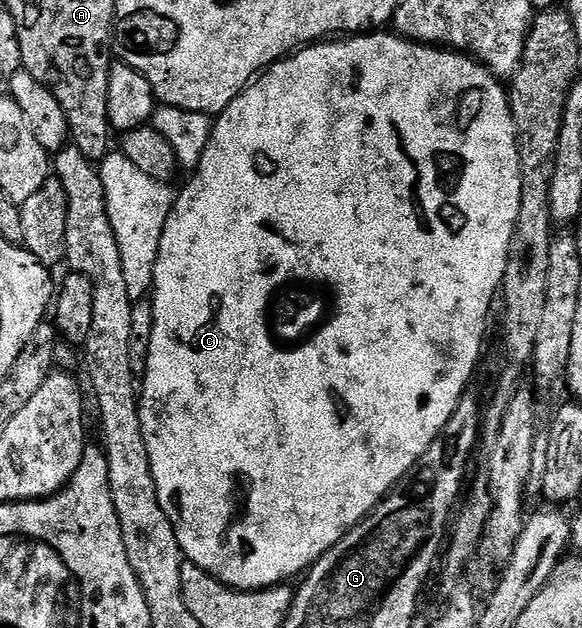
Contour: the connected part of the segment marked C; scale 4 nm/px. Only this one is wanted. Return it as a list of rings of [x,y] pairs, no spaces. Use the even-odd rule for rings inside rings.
[[[370,30],[370,31],[368,31],[368,32],[366,32],[366,33],[364,33],[364,34],[353,34],[353,35],[350,35],[350,36],[349,36],[349,37],[348,37],[348,38],[333,38],[333,39],[330,39],[330,40],[329,40],[329,41],[328,41],[328,42],[318,42],[318,43],[316,43],[316,44],[311,44],[311,45],[308,45],[308,46],[306,46],[306,47],[304,47],[304,48],[302,48],[302,49],[300,49],[300,50],[298,50],[298,51],[296,51],[296,52],[294,52],[294,53],[292,53],[292,54],[290,54],[290,55],[288,55],[288,56],[286,56],[286,57],[285,57],[285,59],[283,59],[283,60],[279,60],[279,61],[277,61],[277,63],[276,63],[276,64],[272,64],[272,65],[271,65],[271,66],[270,66],[270,68],[266,68],[266,69],[265,69],[265,71],[264,71],[264,72],[262,72],[262,73],[261,73],[261,75],[260,75],[260,76],[258,76],[258,77],[257,77],[257,79],[256,79],[256,80],[254,80],[254,81],[253,81],[253,83],[252,83],[252,84],[250,84],[250,85],[249,85],[249,87],[248,87],[248,88],[246,88],[246,89],[245,89],[245,91],[244,91],[244,92],[240,92],[240,93],[239,93],[239,95],[238,95],[238,96],[237,96],[237,97],[236,97],[236,98],[235,98],[235,102],[231,102],[231,106],[227,106],[227,110],[223,110],[223,111],[222,111],[222,112],[221,112],[221,114],[220,114],[220,116],[218,116],[218,117],[216,117],[216,119],[214,119],[214,120],[213,120],[213,129],[212,129],[212,130],[211,130],[211,138],[210,138],[210,139],[209,139],[209,141],[208,141],[208,142],[207,142],[207,150],[203,150],[203,158],[202,158],[202,159],[201,159],[201,161],[200,161],[200,162],[199,162],[199,166],[198,166],[198,167],[197,167],[197,168],[196,168],[196,169],[195,169],[195,171],[194,171],[194,172],[193,172],[193,173],[192,173],[192,175],[190,175],[190,176],[193,176],[193,177],[191,177],[191,178],[190,178],[190,180],[189,180],[189,185],[187,185],[187,186],[186,186],[186,188],[185,188],[185,189],[183,189],[183,190],[182,190],[182,192],[180,192],[180,191],[178,191],[178,192],[177,192],[177,193],[176,193],[176,196],[175,196],[175,199],[174,199],[174,201],[173,201],[173,209],[172,209],[172,210],[171,210],[171,214],[170,214],[170,215],[169,215],[169,217],[168,217],[168,218],[167,218],[167,226],[163,226],[163,238],[162,238],[162,239],[161,239],[161,241],[160,241],[160,242],[159,242],[159,258],[158,258],[158,259],[157,259],[157,261],[156,261],[156,262],[155,262],[155,278],[154,278],[154,279],[153,279],[153,291],[152,291],[152,293],[151,293],[151,299],[152,299],[152,302],[153,302],[153,310],[154,310],[154,332],[153,332],[153,333],[152,333],[152,334],[151,334],[151,342],[150,342],[150,352],[149,352],[149,353],[148,353],[148,354],[147,354],[147,358],[146,358],[146,370],[145,370],[145,372],[144,372],[144,375],[143,375],[143,379],[142,379],[142,380],[141,380],[141,381],[140,381],[140,384],[139,384],[139,403],[138,403],[138,406],[137,406],[137,409],[138,409],[138,410],[139,410],[139,418],[140,418],[140,419],[141,419],[141,433],[142,433],[142,434],[143,434],[143,442],[144,442],[144,443],[145,443],[145,445],[146,445],[146,446],[147,446],[147,458],[148,458],[148,459],[149,459],[149,461],[150,461],[150,462],[151,462],[151,474],[152,474],[152,475],[153,475],[153,477],[154,477],[154,478],[155,478],[155,490],[156,490],[156,491],[157,491],[157,493],[158,493],[158,494],[159,494],[159,506],[163,506],[163,514],[167,514],[167,518],[168,518],[168,519],[169,519],[169,521],[170,521],[170,522],[171,522],[171,526],[172,526],[172,527],[173,527],[173,529],[174,529],[174,530],[175,530],[175,538],[176,538],[176,539],[177,539],[177,541],[178,541],[178,542],[179,542],[179,546],[180,546],[180,547],[181,547],[181,555],[182,555],[182,557],[184,557],[184,559],[185,559],[185,560],[186,560],[186,561],[188,561],[188,563],[191,563],[191,564],[194,564],[194,565],[195,565],[195,566],[199,566],[199,567],[200,567],[200,568],[201,568],[201,569],[202,569],[202,570],[204,570],[204,572],[206,572],[206,573],[207,573],[207,574],[211,574],[211,575],[212,575],[212,576],[213,576],[213,577],[215,577],[215,578],[216,578],[216,580],[221,580],[221,581],[222,581],[222,582],[224,582],[224,583],[225,583],[225,584],[226,584],[226,586],[228,586],[228,587],[229,587],[229,588],[235,588],[235,589],[238,589],[238,590],[240,590],[240,591],[242,591],[242,592],[255,592],[255,591],[257,591],[257,589],[259,589],[259,588],[275,588],[275,587],[278,587],[278,586],[281,586],[281,585],[284,585],[284,584],[285,584],[285,583],[286,583],[286,582],[289,582],[289,579],[291,579],[291,578],[292,578],[292,576],[297,576],[297,575],[298,575],[298,576],[297,576],[297,577],[300,577],[300,576],[301,576],[301,575],[302,575],[302,574],[305,574],[305,573],[308,573],[308,571],[309,571],[309,569],[310,569],[310,568],[312,568],[312,567],[313,567],[313,565],[314,565],[314,564],[316,564],[316,562],[317,562],[317,559],[319,559],[319,558],[320,558],[320,556],[322,556],[322,555],[323,555],[323,554],[327,554],[327,550],[331,550],[331,549],[332,549],[332,548],[333,548],[333,547],[335,547],[335,546],[336,546],[336,544],[337,544],[337,543],[339,543],[339,541],[341,541],[341,539],[342,539],[342,538],[343,538],[343,537],[344,537],[344,536],[345,536],[345,535],[347,535],[347,534],[348,534],[348,532],[350,532],[350,530],[351,530],[351,529],[352,529],[352,528],[353,528],[353,527],[354,527],[354,526],[356,526],[356,525],[357,525],[357,523],[359,523],[359,521],[361,521],[361,520],[364,520],[364,519],[365,519],[365,517],[366,517],[366,516],[368,516],[368,515],[369,515],[369,513],[370,513],[370,512],[372,512],[372,511],[373,511],[373,509],[374,509],[374,508],[376,508],[376,507],[377,507],[377,505],[378,505],[378,504],[380,504],[380,503],[381,503],[381,501],[382,501],[382,500],[384,500],[384,499],[385,499],[385,497],[386,497],[386,496],[388,496],[388,495],[389,495],[389,492],[390,492],[390,491],[391,491],[391,489],[392,489],[392,488],[393,488],[393,487],[395,487],[395,486],[396,486],[396,485],[397,485],[397,483],[398,483],[398,482],[399,482],[399,481],[401,481],[401,480],[402,480],[402,479],[403,479],[403,478],[404,478],[404,477],[405,477],[405,475],[406,475],[406,474],[408,474],[408,473],[409,473],[409,472],[410,472],[410,470],[412,470],[412,469],[413,469],[413,467],[414,467],[414,466],[416,466],[416,465],[417,465],[417,463],[418,463],[418,462],[419,462],[419,458],[423,458],[423,454],[424,454],[424,453],[425,453],[425,452],[426,452],[426,451],[427,451],[427,449],[429,449],[429,447],[430,447],[430,446],[431,446],[431,442],[435,442],[435,438],[436,438],[436,437],[437,437],[437,436],[438,436],[438,435],[439,435],[439,433],[441,433],[441,431],[443,431],[443,429],[445,429],[445,427],[446,427],[446,426],[447,426],[447,422],[448,422],[448,421],[449,421],[449,419],[451,419],[451,417],[452,417],[452,416],[453,416],[453,415],[454,415],[454,414],[455,414],[455,406],[459,406],[459,402],[460,402],[460,401],[461,401],[461,395],[462,395],[462,394],[463,394],[463,393],[465,393],[465,391],[466,391],[466,390],[467,390],[467,389],[468,389],[468,388],[469,388],[469,387],[470,387],[470,384],[469,384],[469,379],[471,379],[471,378],[472,378],[472,376],[473,376],[473,371],[475,371],[475,370],[476,370],[476,368],[477,368],[477,363],[479,363],[479,362],[480,362],[480,360],[481,360],[481,347],[483,347],[483,346],[484,346],[484,344],[485,344],[485,327],[487,327],[487,326],[488,326],[488,324],[489,324],[489,311],[491,311],[491,310],[492,310],[492,308],[493,308],[493,299],[495,299],[495,298],[496,298],[496,296],[497,296],[497,299],[498,299],[498,296],[499,296],[499,293],[500,293],[500,292],[501,292],[501,283],[502,283],[502,282],[504,282],[504,281],[505,281],[505,271],[506,271],[506,270],[507,270],[507,262],[508,262],[508,261],[509,261],[509,251],[510,251],[510,250],[511,250],[511,238],[512,238],[512,237],[513,237],[513,235],[514,235],[514,234],[515,234],[515,222],[516,222],[516,221],[517,221],[517,219],[518,219],[518,218],[519,218],[519,202],[520,202],[520,201],[521,201],[521,167],[520,167],[520,166],[519,166],[519,150],[518,150],[518,149],[517,149],[517,127],[516,127],[516,126],[515,126],[515,118],[514,118],[514,117],[513,117],[513,111],[512,111],[512,110],[511,110],[511,106],[510,106],[510,105],[509,105],[509,94],[508,94],[508,91],[507,91],[507,88],[506,88],[506,85],[505,85],[505,84],[504,84],[504,83],[502,83],[502,81],[501,81],[501,80],[500,80],[500,79],[498,79],[498,77],[496,77],[496,76],[494,76],[494,75],[493,75],[493,73],[492,73],[492,72],[490,72],[490,71],[489,71],[489,69],[488,69],[488,68],[486,68],[486,67],[485,67],[485,65],[484,65],[484,64],[482,64],[482,63],[481,63],[481,61],[480,61],[480,60],[478,60],[478,59],[476,59],[476,58],[474,58],[474,57],[472,57],[472,56],[470,56],[470,55],[468,55],[468,54],[466,54],[466,53],[464,53],[464,52],[459,52],[459,51],[456,51],[456,50],[450,50],[450,49],[448,49],[448,48],[446,48],[446,47],[444,47],[444,46],[434,46],[434,45],[431,45],[431,44],[418,44],[418,43],[417,43],[417,41],[415,41],[415,40],[407,40],[407,39],[405,39],[405,37],[403,37],[403,36],[399,36],[399,35],[397,35],[397,33],[396,33],[396,31],[393,31],[393,30]],[[301,280],[329,280],[329,284],[333,284],[333,292],[332,292],[332,293],[331,293],[331,296],[332,296],[332,299],[337,299],[337,302],[335,302],[335,306],[333,306],[333,304],[332,304],[332,301],[331,301],[331,300],[330,300],[330,297],[329,297],[329,296],[328,296],[328,295],[327,295],[327,293],[325,293],[325,291],[324,291],[324,290],[322,290],[322,289],[321,289],[321,288],[313,288],[313,284],[301,284]]]

